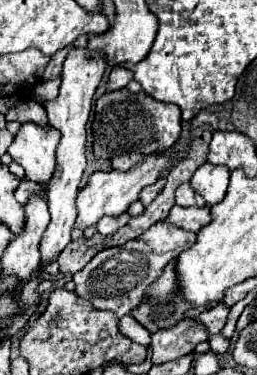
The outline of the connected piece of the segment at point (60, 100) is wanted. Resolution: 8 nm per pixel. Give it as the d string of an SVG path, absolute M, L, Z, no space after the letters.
M75 48L69 52L65 64L63 64L63 82L59 88L59 96L53 102L45 102L45 110L49 116L49 124L61 132L61 142L57 146L57 166L53 180L47 186L47 202L49 202L49 214L51 214L51 224L47 226L47 232L41 240L41 262L47 266L53 262L61 250L71 242L71 230L77 218L77 208L75 208L75 196L79 192L81 176L87 168L87 156L85 156L85 142L87 142L87 130L85 124L89 120L91 104L93 104L93 94L103 78L105 70L105 60L89 50Z

